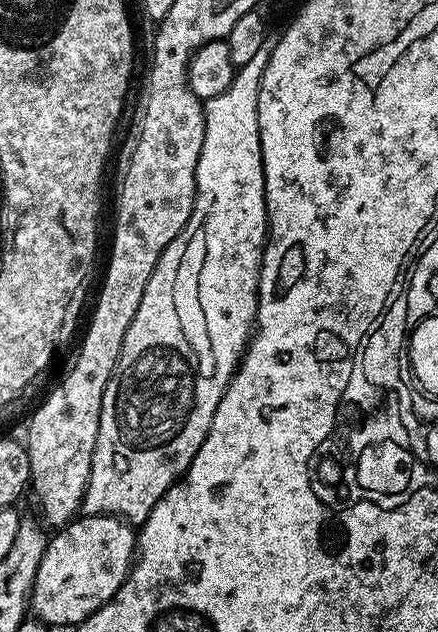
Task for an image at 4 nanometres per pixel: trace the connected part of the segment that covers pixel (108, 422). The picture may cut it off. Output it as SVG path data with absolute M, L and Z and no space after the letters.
M263 40L262 46L258 48L258 53L254 53L254 57L250 61L246 61L246 65L242 65L232 79L232 83L224 93L216 97L210 97L203 100L204 105L204 140L202 141L202 153L198 157L198 169L196 170L196 200L194 201L194 209L192 216L186 221L186 225L182 229L182 233L178 233L178 237L174 237L174 241L170 241L170 245L161 253L158 265L154 265L154 273L150 273L150 281L146 285L146 293L142 293L142 305L138 305L138 313L134 317L134 321L130 321L130 329L126 329L126 337L122 341L122 349L120 350L120 359L116 363L116 372L110 377L110 381L106 385L106 393L102 397L102 413L100 414L100 424L98 425L98 441L94 449L94 457L92 458L92 468L90 469L90 477L88 484L84 490L84 501L82 504L83 514L86 515L115 515L123 517L129 524L142 525L146 521L146 517L150 513L150 509L154 509L154 505L158 505L158 501L172 487L173 483L177 482L178 477L183 476L187 471L188 466L192 464L192 458L198 453L198 449L202 445L204 438L208 436L210 425L214 421L214 413L218 409L218 401L222 401L222 397L226 393L228 383L232 380L232 376L236 373L236 368L239 367L241 359L244 358L244 348L250 342L250 336L254 331L256 322L256 300L260 293L260 262L264 260L264 245L268 241L268 210L266 209L266 197L264 196L264 162L262 161L262 149L260 148L260 130L258 129L258 89L262 81L262 73L266 69L266 65L270 61L268 55L268 43Z

